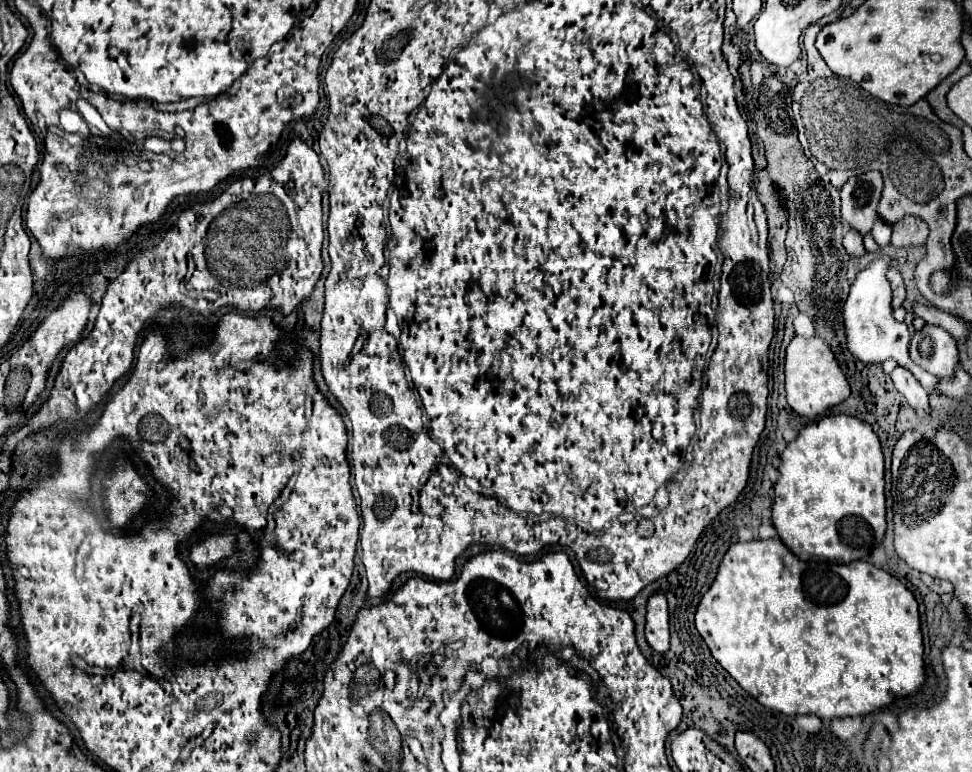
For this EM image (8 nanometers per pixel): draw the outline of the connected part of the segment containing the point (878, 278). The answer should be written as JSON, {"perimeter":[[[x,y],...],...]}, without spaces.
{"perimeter":[[[878,257],[874,263],[870,263],[862,273],[858,273],[856,281],[850,287],[850,295],[842,307],[842,319],[846,327],[846,337],[848,337],[848,351],[860,359],[866,365],[878,365],[884,363],[886,359],[896,359],[900,367],[906,367],[916,375],[916,379],[930,391],[938,379],[932,377],[930,373],[924,373],[920,365],[916,365],[910,359],[908,353],[908,341],[910,341],[910,331],[906,323],[898,323],[892,317],[892,289],[886,279],[886,271],[890,269],[890,257]]]}

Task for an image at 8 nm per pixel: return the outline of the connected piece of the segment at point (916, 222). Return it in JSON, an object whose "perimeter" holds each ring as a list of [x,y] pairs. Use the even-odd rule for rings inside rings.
{"perimeter":[[[904,217],[894,225],[892,245],[894,247],[924,247],[928,237],[928,227],[918,217]]]}

